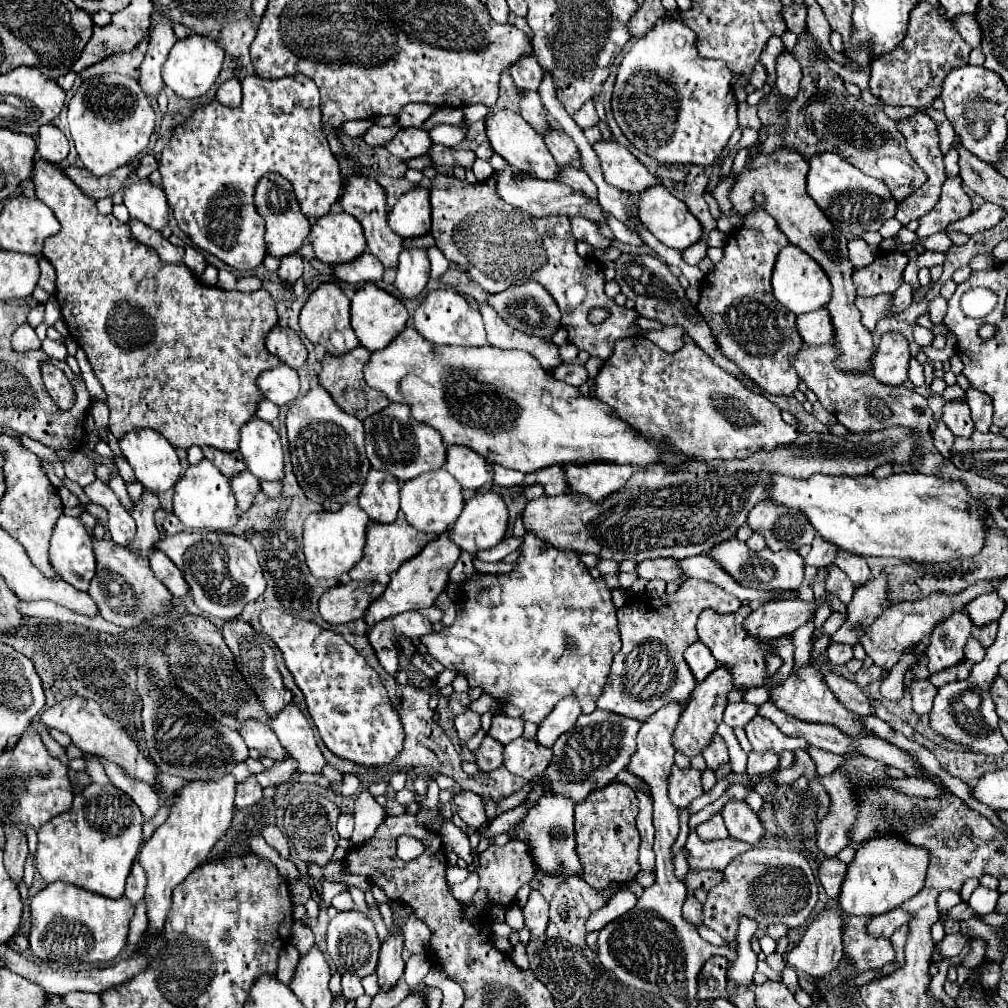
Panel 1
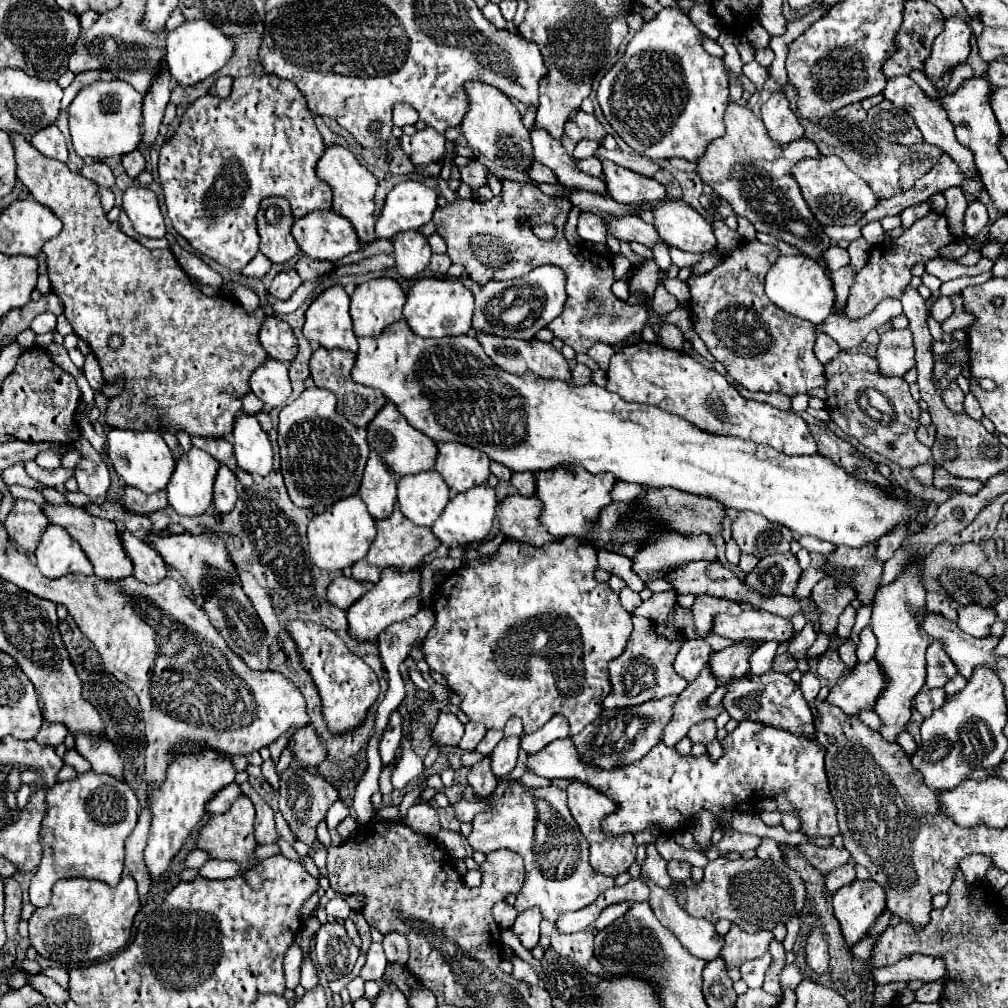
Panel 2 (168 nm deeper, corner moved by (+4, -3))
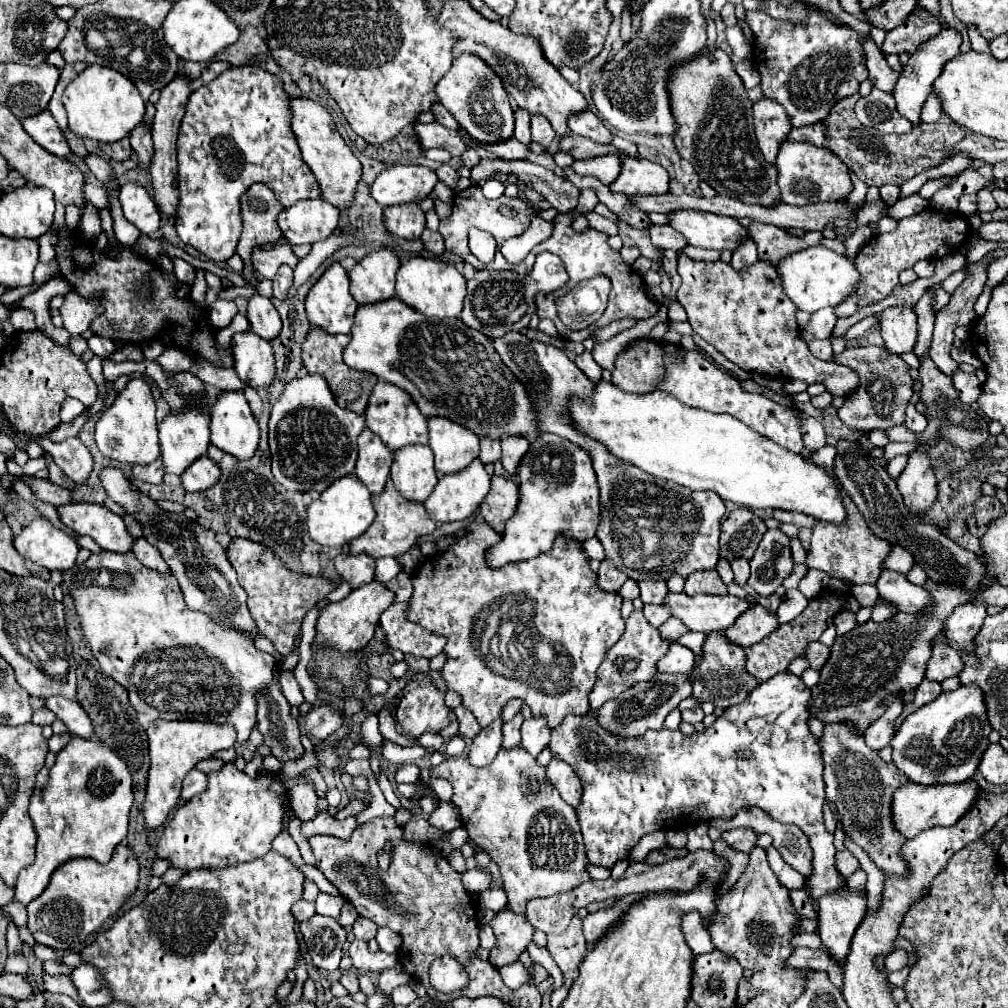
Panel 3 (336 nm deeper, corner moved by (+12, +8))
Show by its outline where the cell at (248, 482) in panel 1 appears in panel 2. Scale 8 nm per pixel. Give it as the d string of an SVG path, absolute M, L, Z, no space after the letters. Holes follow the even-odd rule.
M221 465L215 477L215 495L213 495L213 507L217 513L229 513L237 501L237 475Z

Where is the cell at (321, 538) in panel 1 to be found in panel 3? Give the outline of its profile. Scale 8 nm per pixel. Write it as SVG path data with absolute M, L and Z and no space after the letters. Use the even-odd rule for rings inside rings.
M347 474L345 478L339 478L329 486L329 490L323 490L317 500L311 502L307 508L307 526L309 536L319 542L321 546L343 546L349 544L353 538L361 536L367 526L373 522L375 510L371 504L371 492L367 486L353 474Z

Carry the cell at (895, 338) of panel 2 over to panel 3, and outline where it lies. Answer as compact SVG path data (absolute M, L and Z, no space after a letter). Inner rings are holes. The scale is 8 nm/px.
M891 306L883 310L879 320L885 348L893 354L911 352L917 344L917 312L915 306Z

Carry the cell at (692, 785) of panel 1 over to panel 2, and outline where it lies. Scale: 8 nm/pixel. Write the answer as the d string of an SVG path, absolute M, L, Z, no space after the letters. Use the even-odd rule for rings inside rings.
M749 719L741 721L735 731L731 731L725 741L723 741L725 755L713 763L707 755L703 757L681 757L673 747L667 747L663 743L655 745L641 761L635 761L627 767L617 767L613 771L603 771L603 769L593 769L587 767L579 761L579 755L569 739L553 741L541 753L533 753L527 757L527 769L533 771L539 777L545 779L557 779L557 777L569 777L569 779L579 779L579 781L589 781L595 789L605 793L617 803L617 811L609 815L603 823L605 831L611 835L623 835L623 833L635 833L643 831L649 823L659 823L667 833L673 833L681 827L687 827L691 823L691 817L699 809L711 809L717 813L719 809L731 809L731 811L743 811L746 814L756 814L762 811L797 811L799 819L803 823L801 831L807 835L825 835L831 837L839 833L837 829L837 819L835 819L835 803L831 799L829 787L827 787L827 775L825 775L825 749L819 743L793 737L791 733L783 729L775 729L763 723L753 723Z

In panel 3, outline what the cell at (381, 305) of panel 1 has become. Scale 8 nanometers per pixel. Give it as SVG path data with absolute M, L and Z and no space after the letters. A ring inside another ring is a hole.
M391 248L371 250L349 272L351 294L359 304L373 304L395 296L395 272L399 256Z

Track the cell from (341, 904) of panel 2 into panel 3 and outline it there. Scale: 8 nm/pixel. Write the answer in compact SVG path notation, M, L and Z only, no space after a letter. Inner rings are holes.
M319 894L317 896L317 900L315 900L315 912L317 914L321 914L321 916L331 916L331 918L339 918L339 914L341 914L341 908L343 908L343 898L333 898L333 896L329 896L329 894Z

